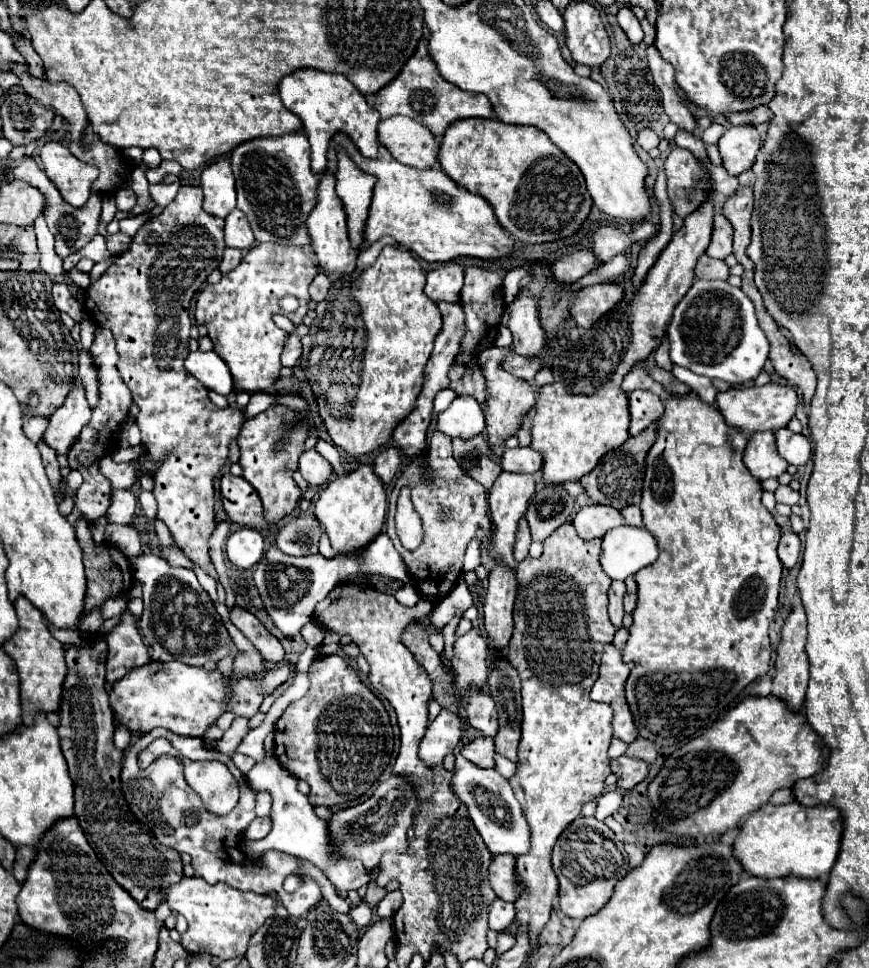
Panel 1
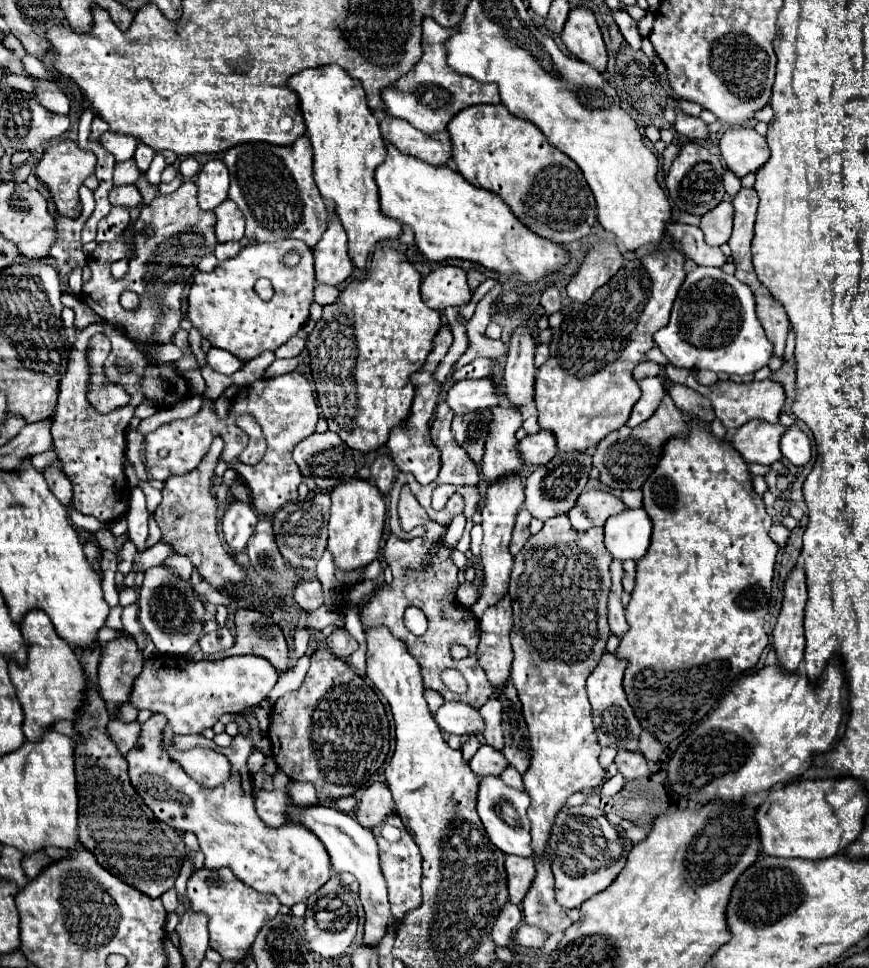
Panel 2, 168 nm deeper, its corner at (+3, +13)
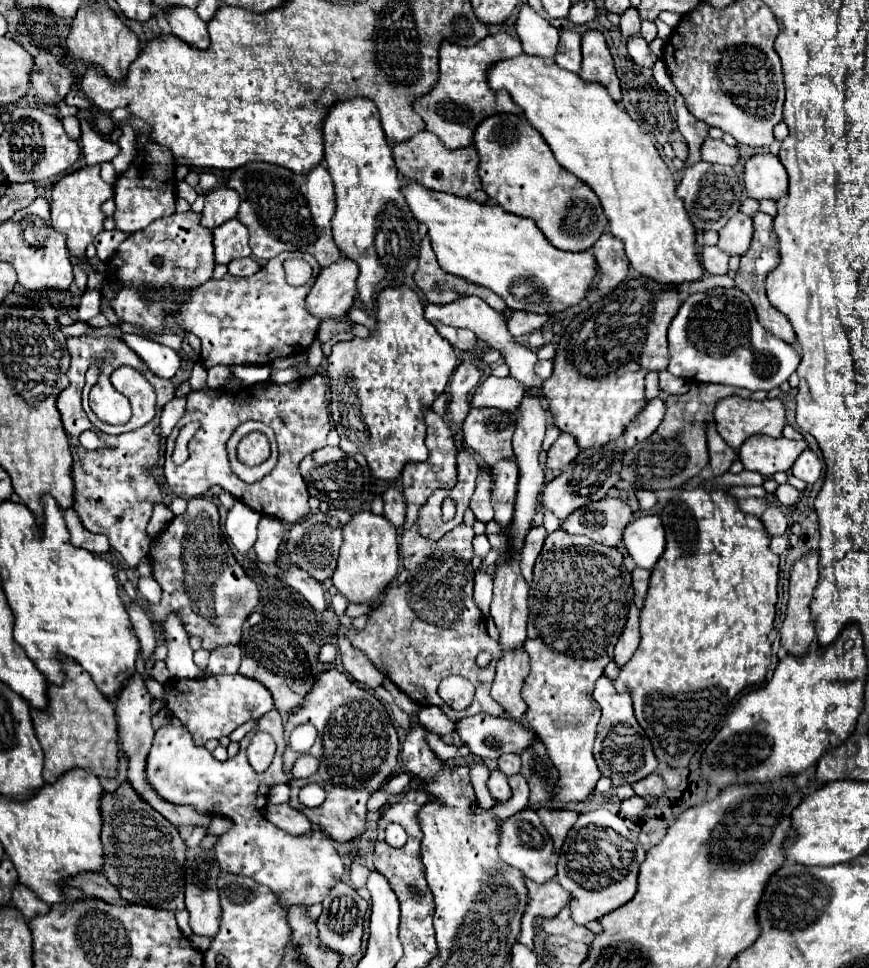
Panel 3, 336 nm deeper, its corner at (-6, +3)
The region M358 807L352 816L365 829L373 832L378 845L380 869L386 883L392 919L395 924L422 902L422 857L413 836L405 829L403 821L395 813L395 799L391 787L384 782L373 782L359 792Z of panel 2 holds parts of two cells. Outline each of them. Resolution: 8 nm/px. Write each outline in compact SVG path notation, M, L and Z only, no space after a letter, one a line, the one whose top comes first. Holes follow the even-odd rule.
M373 782L359 792L358 807L352 816L365 829L373 831L375 826L383 825L384 819L395 809L395 799L391 787L384 782Z
M395 813L384 819L383 825L375 826L373 834L378 845L380 869L386 883L392 919L395 924L422 902L422 857L413 836L405 829L403 821Z

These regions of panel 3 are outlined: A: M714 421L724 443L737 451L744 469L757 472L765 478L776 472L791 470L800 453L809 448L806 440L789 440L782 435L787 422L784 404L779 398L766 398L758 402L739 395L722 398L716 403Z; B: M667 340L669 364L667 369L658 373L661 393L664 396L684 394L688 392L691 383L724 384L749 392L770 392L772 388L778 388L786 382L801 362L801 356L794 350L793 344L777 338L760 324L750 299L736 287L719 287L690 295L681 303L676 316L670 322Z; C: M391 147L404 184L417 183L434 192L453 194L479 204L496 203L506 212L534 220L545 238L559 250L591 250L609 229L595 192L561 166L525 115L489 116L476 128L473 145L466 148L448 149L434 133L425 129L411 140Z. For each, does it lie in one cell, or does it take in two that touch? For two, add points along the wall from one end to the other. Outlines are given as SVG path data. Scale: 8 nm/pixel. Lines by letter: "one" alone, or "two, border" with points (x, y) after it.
A: two, border (782, 436), (751, 435), (736, 450)
B: two, border (666, 369), (678, 376), (690, 383)
C: two, border (473, 144), (478, 156), (479, 180), (490, 201)

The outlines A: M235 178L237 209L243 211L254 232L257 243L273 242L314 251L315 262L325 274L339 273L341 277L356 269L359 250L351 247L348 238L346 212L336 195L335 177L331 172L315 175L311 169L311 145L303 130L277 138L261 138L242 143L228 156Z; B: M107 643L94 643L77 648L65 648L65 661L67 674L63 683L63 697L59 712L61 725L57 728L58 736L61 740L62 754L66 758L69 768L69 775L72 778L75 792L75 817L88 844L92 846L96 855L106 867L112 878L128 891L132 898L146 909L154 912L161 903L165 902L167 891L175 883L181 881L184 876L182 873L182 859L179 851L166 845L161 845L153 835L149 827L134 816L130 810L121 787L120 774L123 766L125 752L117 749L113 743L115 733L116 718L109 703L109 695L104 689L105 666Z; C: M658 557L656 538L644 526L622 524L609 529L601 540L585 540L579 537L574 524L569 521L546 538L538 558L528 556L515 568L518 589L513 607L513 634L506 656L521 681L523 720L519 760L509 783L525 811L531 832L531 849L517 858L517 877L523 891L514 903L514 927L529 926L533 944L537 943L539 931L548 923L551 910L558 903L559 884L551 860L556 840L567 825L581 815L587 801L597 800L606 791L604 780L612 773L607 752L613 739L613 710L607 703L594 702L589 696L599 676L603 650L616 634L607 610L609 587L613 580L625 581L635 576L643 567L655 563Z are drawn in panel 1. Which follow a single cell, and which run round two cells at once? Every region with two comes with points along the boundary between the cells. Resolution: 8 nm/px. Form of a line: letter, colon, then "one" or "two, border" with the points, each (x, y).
A: two, border (321, 176), (317, 185), (315, 204), (306, 220), (306, 228), (310, 240), (309, 247)
B: one
C: two, border (601, 540), (598, 558), (599, 565), (613, 579)

